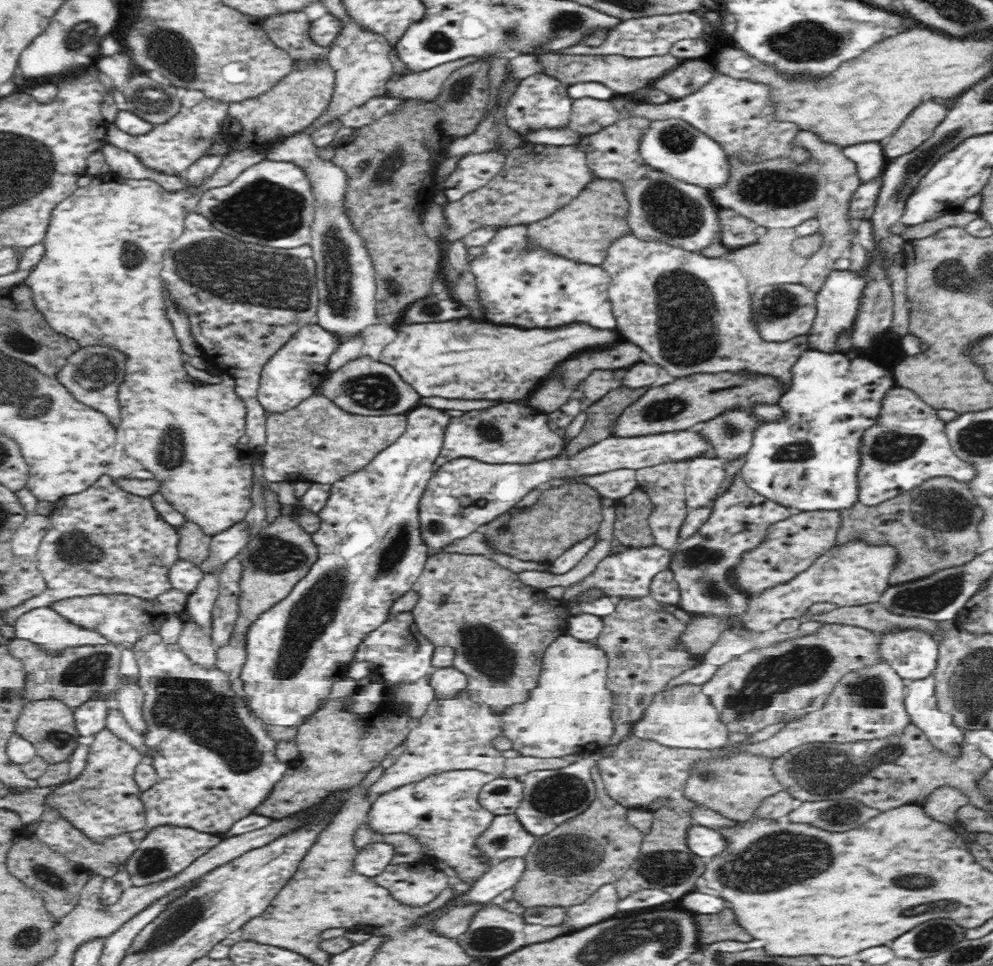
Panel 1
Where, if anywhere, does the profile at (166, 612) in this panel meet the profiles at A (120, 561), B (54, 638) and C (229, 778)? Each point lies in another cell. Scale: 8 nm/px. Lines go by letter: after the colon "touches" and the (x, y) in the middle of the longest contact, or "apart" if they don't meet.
A: touches (112, 593)
B: touches (79, 625)
C: touches (141, 635)

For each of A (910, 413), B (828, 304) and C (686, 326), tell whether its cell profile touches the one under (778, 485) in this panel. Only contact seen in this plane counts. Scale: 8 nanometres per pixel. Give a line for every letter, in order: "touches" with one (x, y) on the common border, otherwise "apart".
A: touches (860, 438)
B: touches (823, 351)
C: touches (792, 371)

